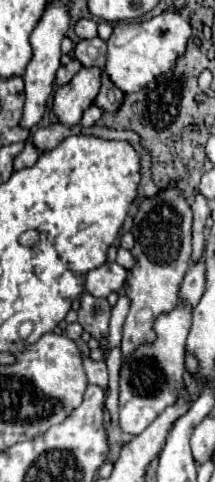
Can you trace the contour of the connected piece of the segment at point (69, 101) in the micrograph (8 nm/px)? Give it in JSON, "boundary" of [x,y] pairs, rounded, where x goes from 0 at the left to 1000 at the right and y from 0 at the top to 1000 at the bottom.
{"boundary":[[[381,141],[316,178],[279,178],[251,195],[251,237],[279,257],[344,261],[372,253],[391,228],[437,216],[465,187],[465,145]]]}

